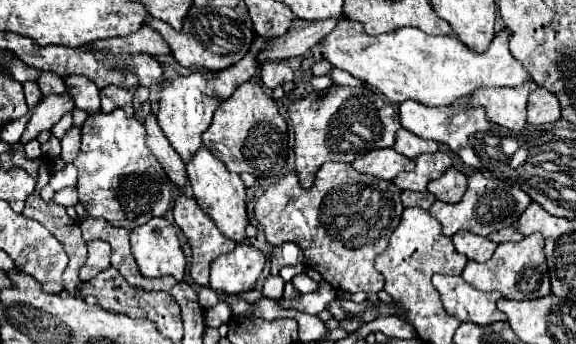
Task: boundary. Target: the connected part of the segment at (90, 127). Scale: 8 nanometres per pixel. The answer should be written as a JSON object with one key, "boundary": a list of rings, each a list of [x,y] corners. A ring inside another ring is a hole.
{"boundary":[[[122,109],[112,111],[110,115],[98,113],[88,117],[82,125],[82,147],[74,165],[78,167],[78,197],[82,207],[90,217],[102,217],[114,227],[134,229],[150,221],[152,217],[164,217],[172,203],[172,183],[166,177],[164,169],[160,167],[158,159],[150,153],[144,143],[146,129],[136,117],[126,117]]]}

